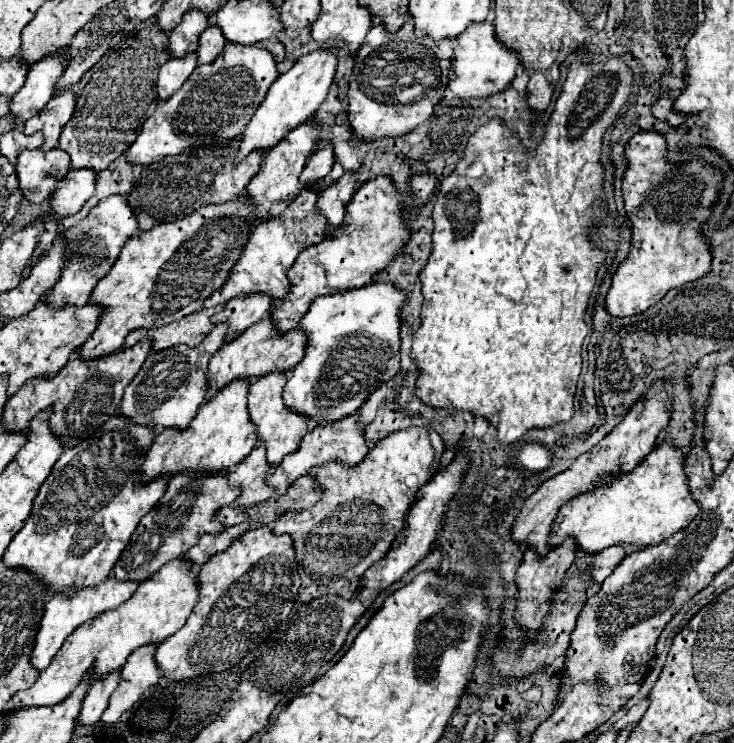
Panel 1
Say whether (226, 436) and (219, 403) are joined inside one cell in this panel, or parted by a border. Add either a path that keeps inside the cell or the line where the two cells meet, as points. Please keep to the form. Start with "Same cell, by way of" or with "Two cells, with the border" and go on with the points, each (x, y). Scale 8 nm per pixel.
Same cell, by way of (219, 420)

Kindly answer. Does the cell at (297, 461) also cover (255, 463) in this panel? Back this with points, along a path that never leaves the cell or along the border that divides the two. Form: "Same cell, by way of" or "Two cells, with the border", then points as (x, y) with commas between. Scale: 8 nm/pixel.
Two cells, with the border (274, 467), (274, 471), (272, 472), (272, 475), (268, 477), (267, 483), (271, 487), (274, 487), (276, 489), (277, 495)

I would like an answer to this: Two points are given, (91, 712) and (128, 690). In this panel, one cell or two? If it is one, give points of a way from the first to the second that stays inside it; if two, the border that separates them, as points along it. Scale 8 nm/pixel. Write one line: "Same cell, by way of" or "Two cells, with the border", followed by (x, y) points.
Two cells, with the border (101, 721), (103, 713), (108, 709), (110, 698), (113, 696), (113, 693), (116, 691), (116, 688), (118, 688), (119, 686), (121, 678), (121, 669)

